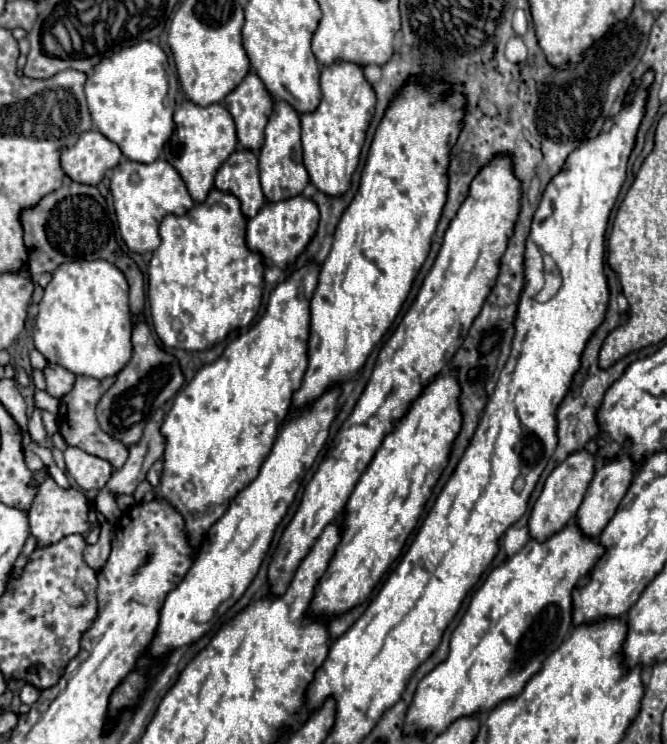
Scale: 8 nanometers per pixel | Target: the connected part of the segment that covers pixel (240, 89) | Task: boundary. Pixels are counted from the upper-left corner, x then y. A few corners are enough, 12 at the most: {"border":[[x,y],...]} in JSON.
{"border":[[255,72],[225,98],[245,150],[263,146],[273,100]]}

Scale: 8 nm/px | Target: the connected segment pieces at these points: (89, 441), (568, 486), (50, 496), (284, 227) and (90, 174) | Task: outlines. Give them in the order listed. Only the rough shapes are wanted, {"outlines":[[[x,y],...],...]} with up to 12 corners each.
{"outlines":[[[77,376],[57,422],[69,446],[119,470],[127,446],[95,418],[99,398],[115,378]],[[579,450],[545,480],[529,534],[547,540],[573,522],[595,472]],[[47,478],[29,510],[37,548],[89,530],[87,498]],[[313,200],[267,202],[247,246],[287,268],[319,224]],[[83,132],[61,152],[63,172],[99,184],[121,160],[101,132]]]}

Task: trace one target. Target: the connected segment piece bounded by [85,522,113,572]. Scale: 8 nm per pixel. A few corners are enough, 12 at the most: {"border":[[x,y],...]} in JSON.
{"border":[[101,524],[99,542],[85,548],[85,562],[95,572],[111,552],[113,524]]}

